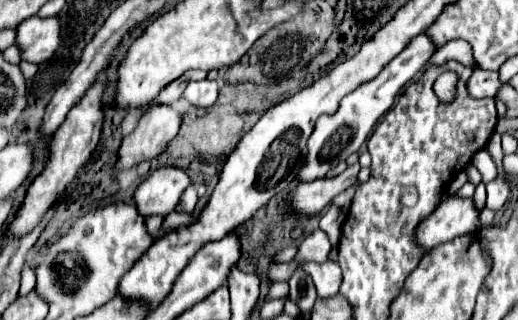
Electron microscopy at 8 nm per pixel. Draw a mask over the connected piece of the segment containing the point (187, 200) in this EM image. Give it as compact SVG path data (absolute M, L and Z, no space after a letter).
M190 185L182 194L180 203L178 204L178 207L176 207L175 210L177 212L191 213L194 210L197 202L197 191L193 185Z

